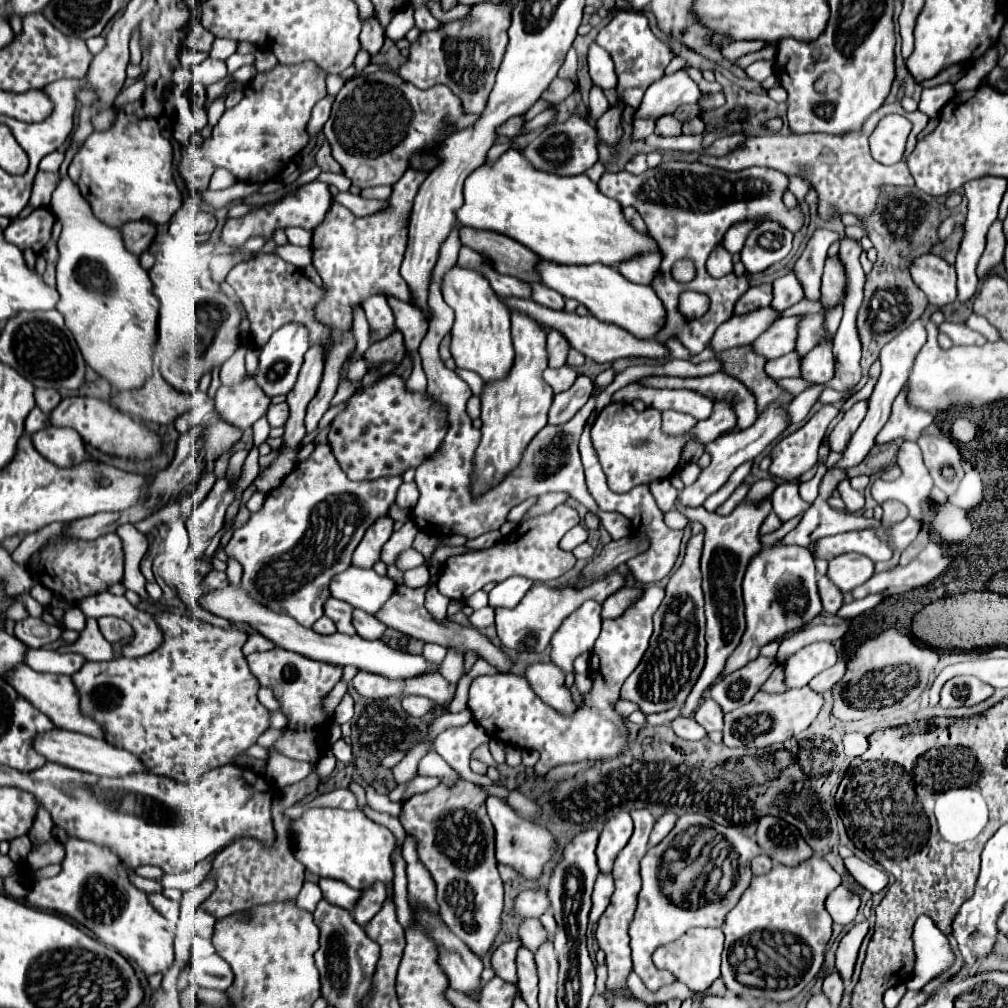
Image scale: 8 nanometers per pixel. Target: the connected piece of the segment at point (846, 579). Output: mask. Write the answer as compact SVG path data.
M844 553L828 561L828 579L842 591L848 593L854 587L866 583L874 573L874 563L860 553Z

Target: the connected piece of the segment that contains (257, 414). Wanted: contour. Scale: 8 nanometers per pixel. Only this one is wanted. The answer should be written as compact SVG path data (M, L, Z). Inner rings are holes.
M246 375L236 385L222 385L216 393L216 411L240 429L248 429L264 417L268 405L270 397L262 395L262 389L254 383L254 375Z

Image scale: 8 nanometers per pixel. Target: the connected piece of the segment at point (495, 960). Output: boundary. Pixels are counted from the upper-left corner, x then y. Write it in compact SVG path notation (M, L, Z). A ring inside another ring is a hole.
M520 941L510 943L510 945L500 945L500 949L494 949L492 959L490 959L496 977L514 985L516 985L516 953L520 945L522 945Z

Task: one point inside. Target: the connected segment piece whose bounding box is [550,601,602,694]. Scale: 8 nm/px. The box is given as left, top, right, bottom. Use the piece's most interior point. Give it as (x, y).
(577, 635)

